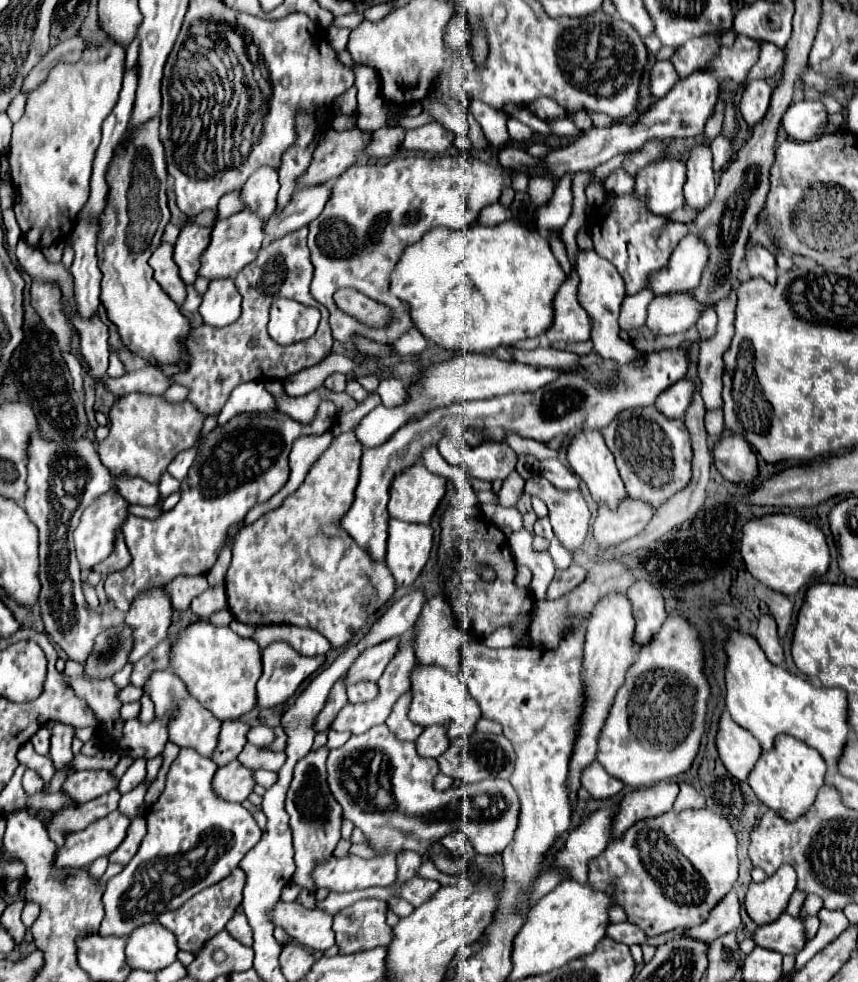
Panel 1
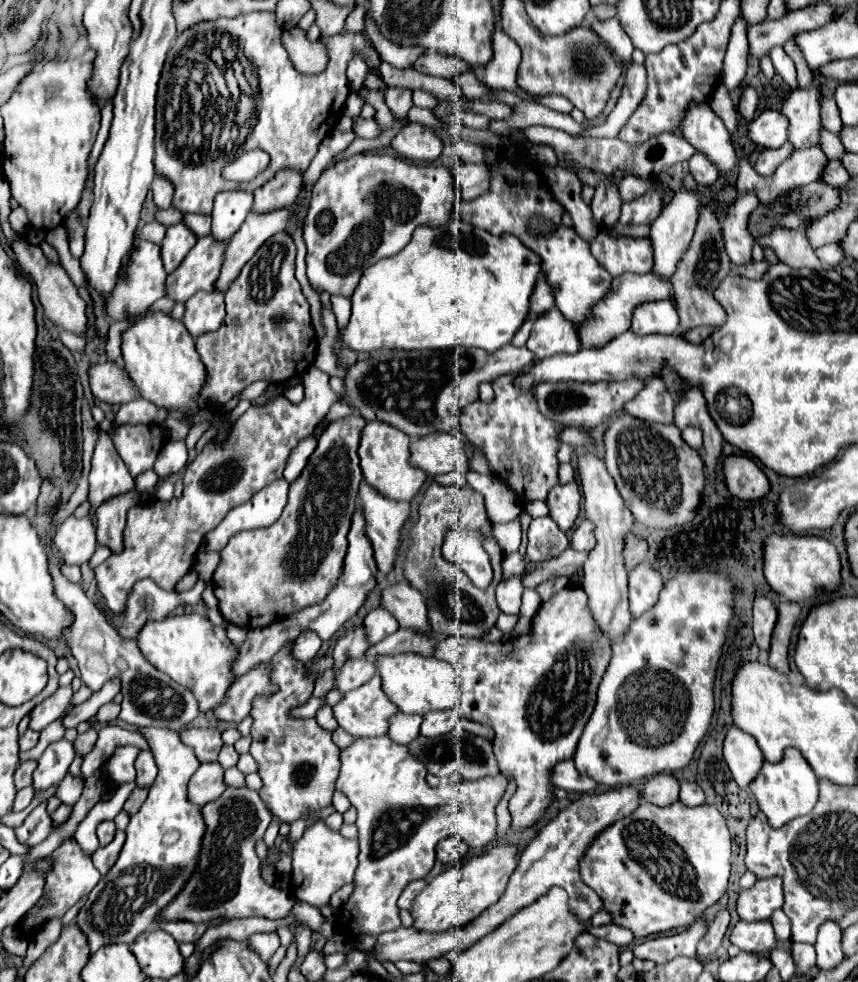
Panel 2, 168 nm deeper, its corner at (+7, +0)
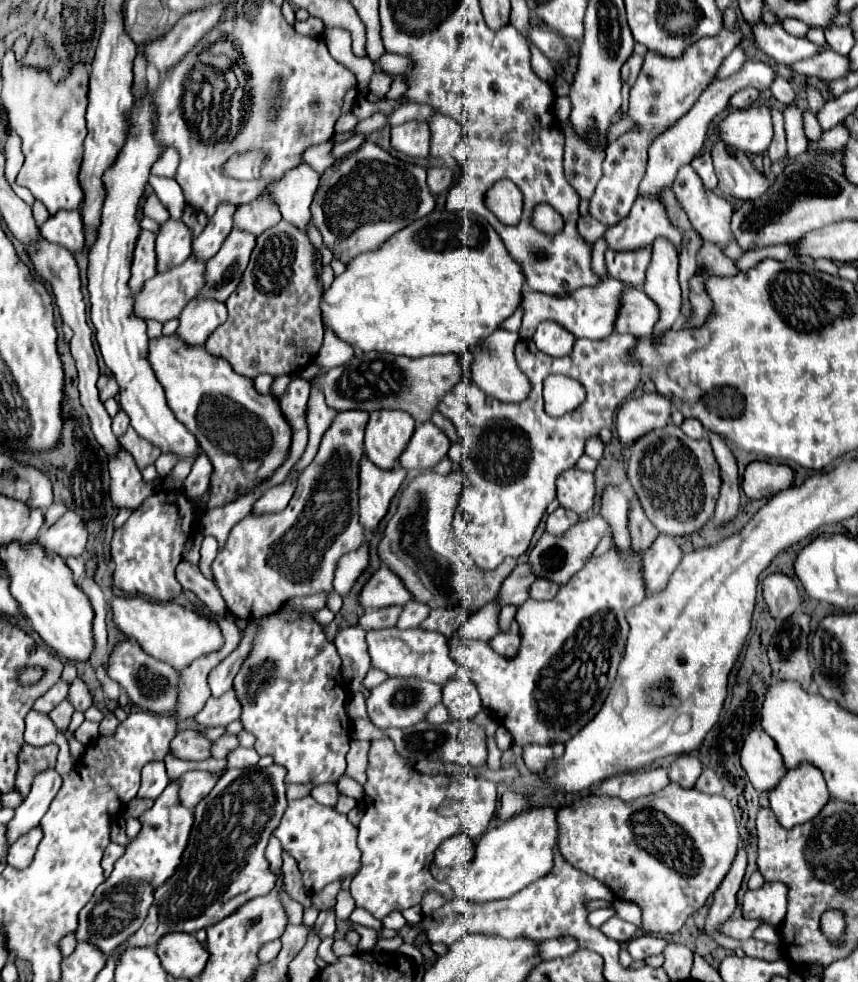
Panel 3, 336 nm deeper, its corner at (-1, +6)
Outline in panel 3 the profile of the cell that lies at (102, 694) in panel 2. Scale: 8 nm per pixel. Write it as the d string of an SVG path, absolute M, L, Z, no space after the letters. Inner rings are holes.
M76 678L76 680L72 682L70 692L68 692L68 700L70 700L72 706L74 706L76 710L80 710L80 712L86 712L86 710L92 706L92 694L90 694L90 690L86 688L86 684L84 684L80 678Z

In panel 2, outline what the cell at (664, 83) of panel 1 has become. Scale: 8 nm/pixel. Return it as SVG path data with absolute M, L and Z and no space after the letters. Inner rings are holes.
M632 62L624 72L624 88L622 88L622 94L620 94L618 104L612 110L610 118L596 128L588 128L584 132L584 138L598 138L598 136L616 138L618 130L630 118L632 110L636 110L636 106L642 102L644 86L646 86L646 70L644 70L644 66Z

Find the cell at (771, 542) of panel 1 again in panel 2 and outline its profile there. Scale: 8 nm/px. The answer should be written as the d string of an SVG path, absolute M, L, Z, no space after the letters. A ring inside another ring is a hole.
M772 534L764 546L764 576L772 590L788 602L804 602L836 592L842 584L842 562L834 544L818 536Z

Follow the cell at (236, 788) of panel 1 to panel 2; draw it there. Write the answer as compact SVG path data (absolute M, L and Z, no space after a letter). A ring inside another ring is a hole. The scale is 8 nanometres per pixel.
M218 762L202 764L188 782L188 800L196 806L204 806L212 798L224 792L224 770Z

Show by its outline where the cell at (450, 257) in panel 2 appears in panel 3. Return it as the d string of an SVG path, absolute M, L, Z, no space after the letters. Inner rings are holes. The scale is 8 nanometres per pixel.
M444 210L444 212L432 212L432 214L412 222L410 226L400 230L392 240L388 240L380 250L356 256L348 264L344 274L334 278L330 290L324 290L320 308L322 308L324 324L330 326L336 332L336 336L340 336L344 342L348 342L354 348L360 348L362 352L376 350L376 352L388 352L388 354L406 354L406 356L412 356L412 358L428 356L428 354L450 354L450 352L464 356L468 346L474 346L474 344L480 344L482 340L486 340L492 332L500 330L500 326L506 318L510 318L516 312L516 308L520 306L520 300L522 300L522 288L524 288L524 270L520 268L520 264L516 260L512 260L512 256L504 248L496 230L476 214L446 212Z

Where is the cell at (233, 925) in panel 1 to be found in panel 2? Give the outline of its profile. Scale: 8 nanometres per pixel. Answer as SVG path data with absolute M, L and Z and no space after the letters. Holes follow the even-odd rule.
M264 932L264 934L252 934L250 942L254 946L254 950L260 954L260 958L264 958L264 962L270 960L270 956L276 952L276 948L280 946L280 938L276 932Z

